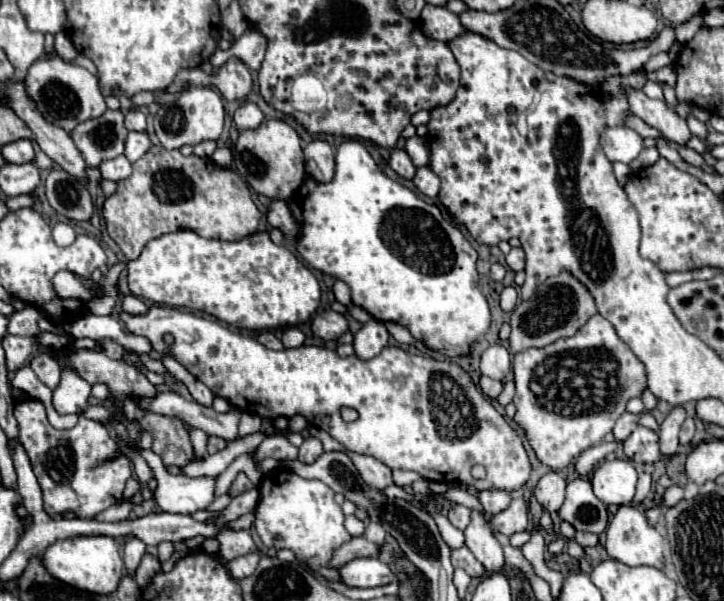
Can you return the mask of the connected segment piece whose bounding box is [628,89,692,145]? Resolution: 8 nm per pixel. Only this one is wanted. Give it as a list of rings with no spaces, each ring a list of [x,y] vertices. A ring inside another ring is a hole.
[[[628,89],[628,103],[630,103],[630,111],[636,117],[640,117],[648,125],[656,127],[658,131],[662,131],[662,135],[666,139],[686,145],[688,139],[692,137],[686,121],[674,109],[670,109],[664,101],[648,99],[642,91]]]

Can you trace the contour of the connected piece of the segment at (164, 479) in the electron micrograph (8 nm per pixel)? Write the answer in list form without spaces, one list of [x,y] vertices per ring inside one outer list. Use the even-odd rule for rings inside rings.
[[[138,449],[138,453],[148,461],[156,475],[158,487],[154,489],[154,501],[160,511],[190,515],[214,501],[214,477],[192,479],[186,475],[172,475],[152,449]]]

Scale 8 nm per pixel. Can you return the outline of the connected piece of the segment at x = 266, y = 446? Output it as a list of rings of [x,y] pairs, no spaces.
[[[268,435],[268,439],[262,441],[262,445],[256,449],[256,461],[266,459],[266,457],[274,457],[276,461],[284,463],[284,461],[294,461],[298,457],[298,449],[282,435]]]

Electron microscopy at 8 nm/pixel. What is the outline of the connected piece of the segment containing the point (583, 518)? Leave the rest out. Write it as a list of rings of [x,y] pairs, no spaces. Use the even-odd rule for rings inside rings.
[[[576,477],[566,487],[566,501],[560,507],[560,519],[568,521],[576,531],[602,533],[608,527],[608,509],[592,493],[592,485],[584,477]]]

